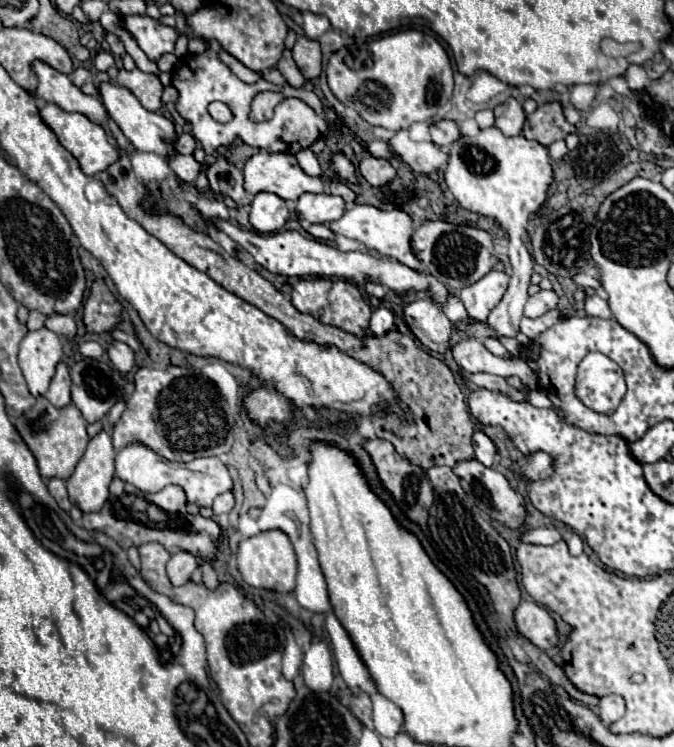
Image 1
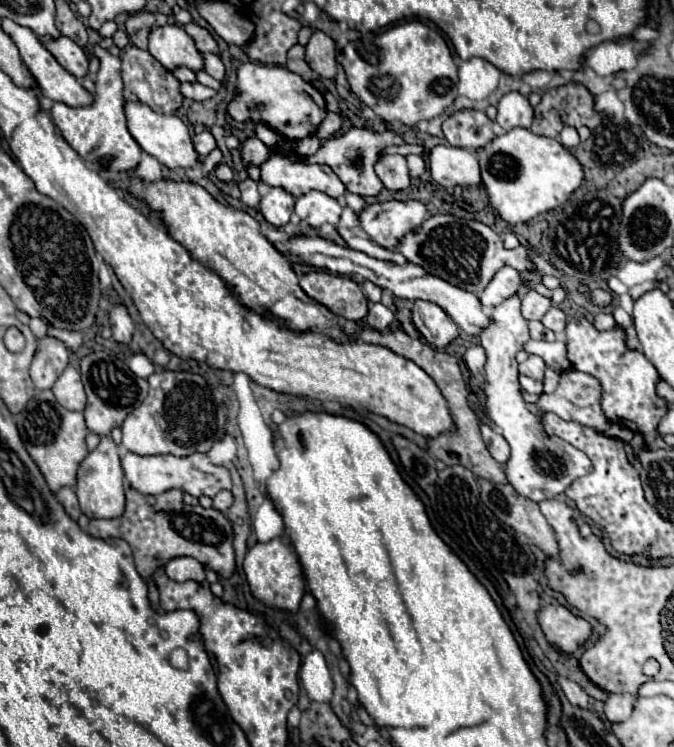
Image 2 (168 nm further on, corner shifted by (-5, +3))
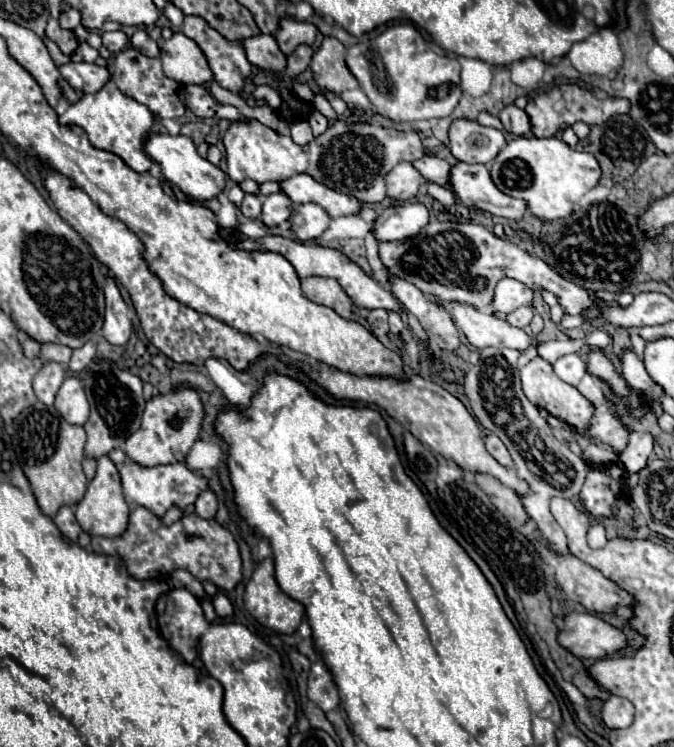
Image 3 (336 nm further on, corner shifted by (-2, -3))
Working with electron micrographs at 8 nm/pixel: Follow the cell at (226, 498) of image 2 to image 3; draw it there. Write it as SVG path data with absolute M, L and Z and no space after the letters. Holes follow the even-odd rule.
M205 489L199 493L197 501L195 501L195 513L203 519L213 519L217 513L217 497L213 495L213 491Z

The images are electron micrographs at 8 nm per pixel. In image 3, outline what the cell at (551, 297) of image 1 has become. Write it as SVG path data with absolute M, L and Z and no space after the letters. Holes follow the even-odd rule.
M519 307L519 309L511 311L505 321L507 321L509 325L513 325L513 327L521 327L521 329L523 329L523 327L529 325L531 317L533 317L533 309L531 309L531 307Z

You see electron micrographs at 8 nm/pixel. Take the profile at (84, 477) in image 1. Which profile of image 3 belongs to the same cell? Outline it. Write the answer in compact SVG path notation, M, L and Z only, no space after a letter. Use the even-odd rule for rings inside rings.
M109 457L97 459L97 475L89 483L85 497L75 505L75 517L77 517L77 523L81 525L81 529L85 533L97 535L97 537L119 537L127 529L129 505L123 497L119 471Z

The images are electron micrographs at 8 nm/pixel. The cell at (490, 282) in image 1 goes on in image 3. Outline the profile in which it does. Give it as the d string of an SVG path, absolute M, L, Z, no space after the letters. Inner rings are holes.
M501 279L495 289L493 309L511 313L523 305L533 305L533 291L515 279Z

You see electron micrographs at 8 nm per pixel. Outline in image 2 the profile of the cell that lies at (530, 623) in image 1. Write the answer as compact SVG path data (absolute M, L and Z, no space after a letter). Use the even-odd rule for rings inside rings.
M546 605L538 609L538 623L554 647L564 653L578 651L590 637L590 623L572 615L562 605Z

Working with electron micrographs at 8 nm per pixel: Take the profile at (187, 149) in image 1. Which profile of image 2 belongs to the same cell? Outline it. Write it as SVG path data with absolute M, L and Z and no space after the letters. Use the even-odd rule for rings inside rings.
M202 131L202 133L194 135L194 137L192 137L192 143L194 143L196 153L202 155L202 157L206 157L210 151L216 149L216 141L214 141L214 137L210 135L210 131Z

